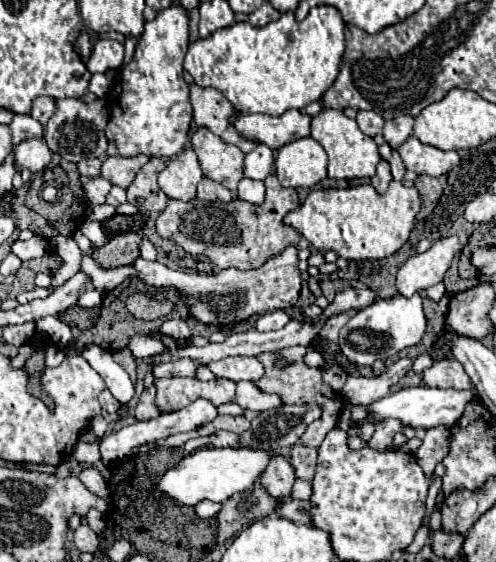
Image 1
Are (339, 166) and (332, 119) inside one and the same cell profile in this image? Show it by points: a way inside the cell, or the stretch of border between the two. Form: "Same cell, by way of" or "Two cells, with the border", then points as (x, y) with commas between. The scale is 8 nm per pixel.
Same cell, by way of (342, 142)

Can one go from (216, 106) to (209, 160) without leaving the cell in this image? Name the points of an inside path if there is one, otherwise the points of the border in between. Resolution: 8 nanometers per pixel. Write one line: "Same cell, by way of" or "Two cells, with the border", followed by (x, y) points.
Two cells, with the border (198, 127), (209, 128), (214, 134), (220, 136), (224, 142), (235, 144), (245, 153)

